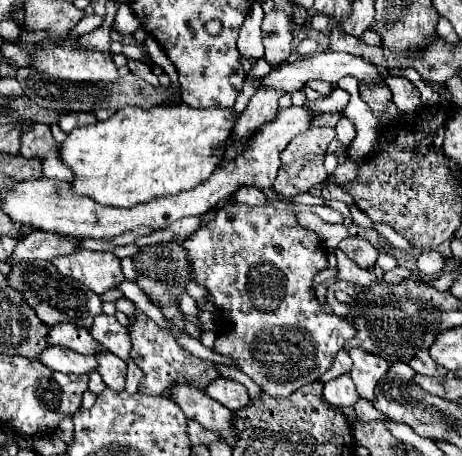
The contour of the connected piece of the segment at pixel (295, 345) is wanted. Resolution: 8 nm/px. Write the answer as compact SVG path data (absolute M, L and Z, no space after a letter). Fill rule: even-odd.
M226 205L218 211L212 225L198 229L184 247L188 251L196 283L208 289L210 301L220 307L232 323L232 329L216 339L214 349L222 355L234 357L240 371L254 379L264 393L272 397L288 397L302 385L318 381L332 365L336 353L344 347L344 341L354 337L356 329L352 321L326 313L310 291L312 277L328 267L326 249L314 231L304 229L296 221L292 211L276 209L272 205Z

